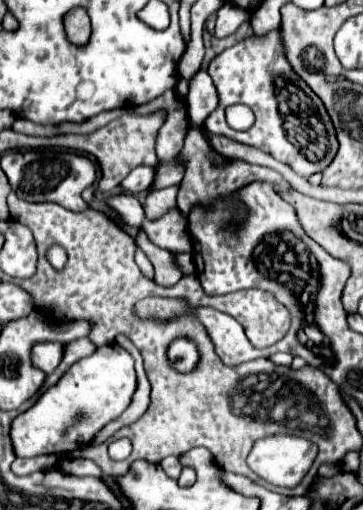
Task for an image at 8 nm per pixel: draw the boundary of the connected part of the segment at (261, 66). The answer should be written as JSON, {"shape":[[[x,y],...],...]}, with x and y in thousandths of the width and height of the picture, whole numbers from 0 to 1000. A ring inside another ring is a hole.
{"shape":[[[763,59],[741,63],[730,75],[697,71],[614,98],[587,114],[570,141],[603,180],[603,212],[565,235],[570,255],[736,298],[796,322],[824,345],[890,337],[906,318],[917,318],[934,290],[917,239],[884,192],[796,129]],[[636,204],[675,204],[697,216],[702,243],[686,255],[653,259],[631,251],[620,212]]]}

